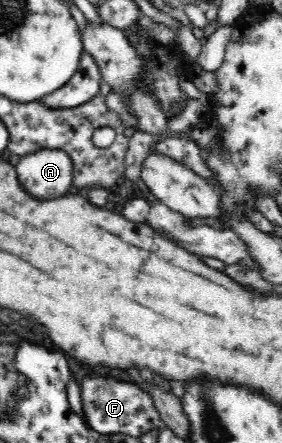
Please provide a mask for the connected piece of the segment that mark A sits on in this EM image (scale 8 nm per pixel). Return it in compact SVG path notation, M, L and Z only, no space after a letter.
M64 149L37 150L20 157L16 166L22 184L38 198L62 196L73 190L74 160Z

